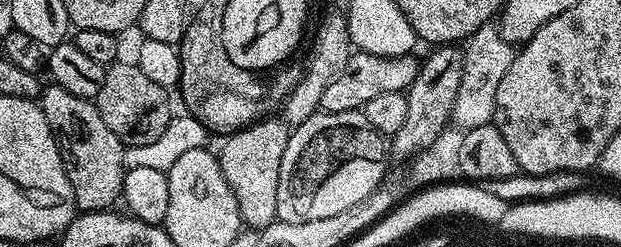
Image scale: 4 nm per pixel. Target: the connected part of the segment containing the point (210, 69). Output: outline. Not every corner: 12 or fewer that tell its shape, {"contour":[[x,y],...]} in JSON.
{"contour":[[210,41],[178,45],[185,112],[211,134],[269,118],[302,78],[259,75]]}

